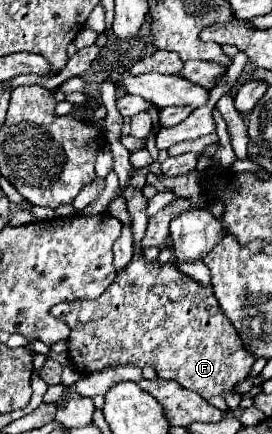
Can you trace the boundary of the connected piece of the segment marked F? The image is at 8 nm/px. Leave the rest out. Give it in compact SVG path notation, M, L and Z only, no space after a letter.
M105 78L101 84L101 104L107 108L107 116L105 116L105 130L107 130L107 144L109 150L115 158L115 172L119 176L119 184L121 184L121 196L127 200L129 206L129 214L131 214L131 230L133 230L133 238L135 238L135 256L131 260L131 264L127 264L123 268L123 272L117 274L115 282L95 300L73 300L73 302L61 302L55 304L51 308L51 314L59 320L63 320L69 328L69 364L81 374L91 374L91 372L101 372L103 368L115 368L115 366L137 366L137 368L145 368L151 366L155 368L159 378L165 380L175 380L179 382L183 388L193 390L197 394L201 394L205 400L209 400L211 396L223 394L233 390L235 382L247 378L255 358L243 348L241 338L237 336L235 328L229 324L227 316L223 314L219 302L213 296L213 288L211 286L201 286L195 280L191 280L187 274L183 274L173 262L167 264L159 264L159 262L145 262L143 260L143 250L141 250L141 238L143 232L147 228L147 200L143 196L141 190L133 190L127 188L129 184L129 172L131 172L131 164L129 164L129 150L121 144L121 124L123 124L123 116L117 112L115 108L115 86L109 84L109 80Z

